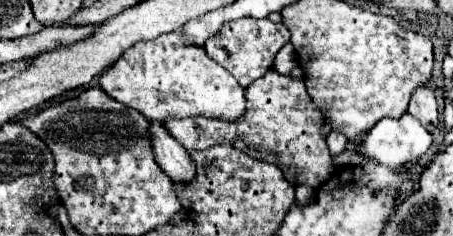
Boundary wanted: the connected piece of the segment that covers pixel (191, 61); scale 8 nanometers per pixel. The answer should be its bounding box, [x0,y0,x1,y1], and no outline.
[99,34,245,122]

